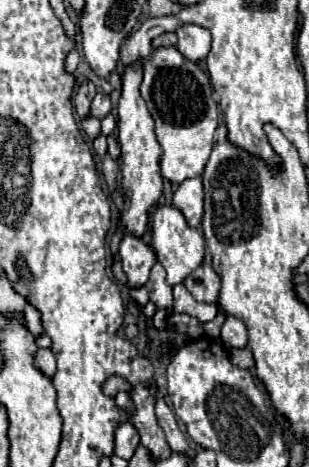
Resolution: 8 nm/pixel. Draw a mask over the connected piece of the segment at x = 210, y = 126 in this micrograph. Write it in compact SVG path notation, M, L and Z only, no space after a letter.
M160 46L144 60L140 94L156 122L156 136L162 148L160 174L176 184L186 178L202 176L218 126L218 106L212 100L208 74L198 64L184 58L176 46Z

